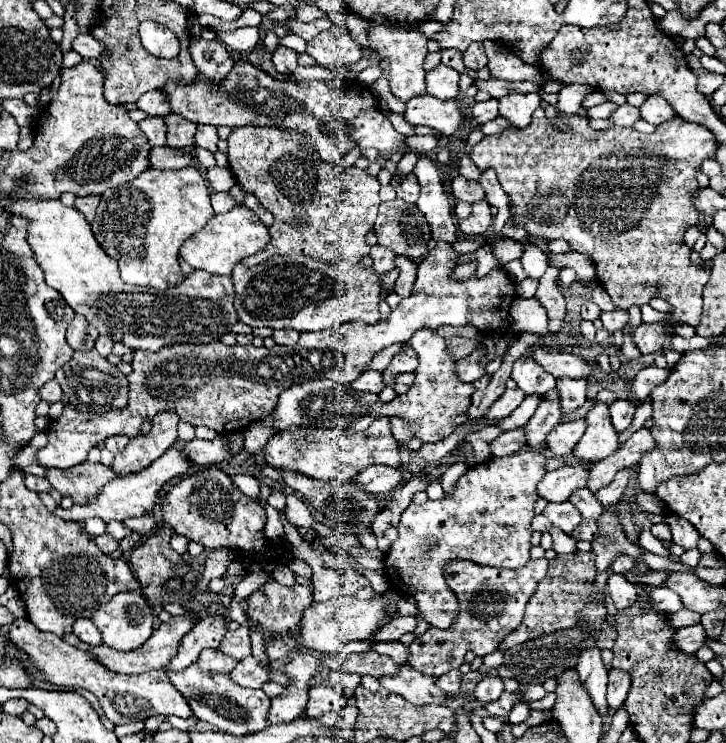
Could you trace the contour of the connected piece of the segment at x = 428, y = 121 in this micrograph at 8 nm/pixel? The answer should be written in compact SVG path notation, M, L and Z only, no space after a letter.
M430 94L416 96L406 102L404 120L410 124L422 124L438 130L442 136L452 136L464 122L456 100L438 100Z

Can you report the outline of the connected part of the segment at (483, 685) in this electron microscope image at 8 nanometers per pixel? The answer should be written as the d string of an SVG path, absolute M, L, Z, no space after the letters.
M484 676L478 682L478 686L476 686L476 690L472 694L474 694L474 698L478 702L486 704L490 700L498 700L498 696L502 692L504 692L504 684L502 684L502 678L500 676Z

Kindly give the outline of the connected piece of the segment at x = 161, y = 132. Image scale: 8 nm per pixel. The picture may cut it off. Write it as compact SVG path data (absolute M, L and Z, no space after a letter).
M144 118L138 122L142 132L146 134L150 146L166 146L166 124L164 118Z

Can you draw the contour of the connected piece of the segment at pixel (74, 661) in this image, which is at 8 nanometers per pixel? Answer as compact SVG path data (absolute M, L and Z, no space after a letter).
M20 618L14 620L8 632L8 640L20 648L22 652L26 652L32 660L32 664L36 666L36 670L40 672L44 682L50 682L58 688L84 688L90 690L98 700L100 706L104 710L104 714L108 716L110 722L118 724L128 724L128 722L144 722L150 716L156 714L174 714L180 718L188 718L192 716L190 706L186 704L184 696L178 694L178 690L170 684L168 676L164 670L150 670L144 674L120 674L120 672L110 672L96 656L92 656L90 652L78 650L70 644L66 644L62 638L52 636L52 634L44 634L38 632L34 628L34 624L30 624L30 620Z

